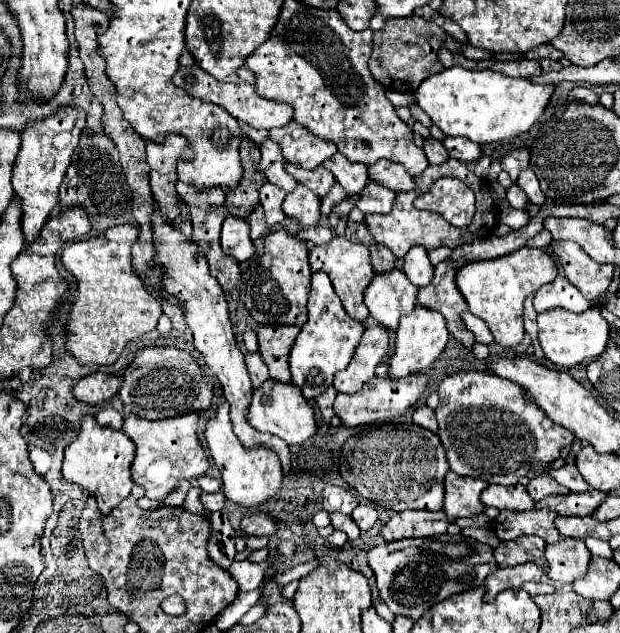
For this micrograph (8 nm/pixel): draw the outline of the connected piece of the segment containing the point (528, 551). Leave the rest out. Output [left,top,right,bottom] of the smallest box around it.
[495,536,551,582]

